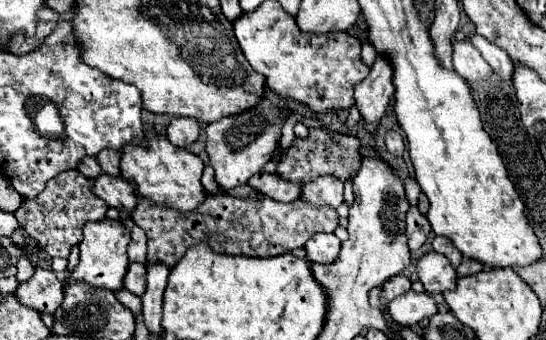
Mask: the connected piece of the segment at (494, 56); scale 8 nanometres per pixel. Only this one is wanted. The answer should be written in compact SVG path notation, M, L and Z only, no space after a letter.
M473 32L473 34L469 36L469 40L477 46L477 50L479 50L479 52L483 54L483 58L489 62L489 66L493 68L493 72L495 72L501 80L511 82L511 76L513 76L513 60L509 58L509 54L507 54L503 48L499 48L497 44L493 44L493 42L485 40L483 36L479 36L477 32Z

